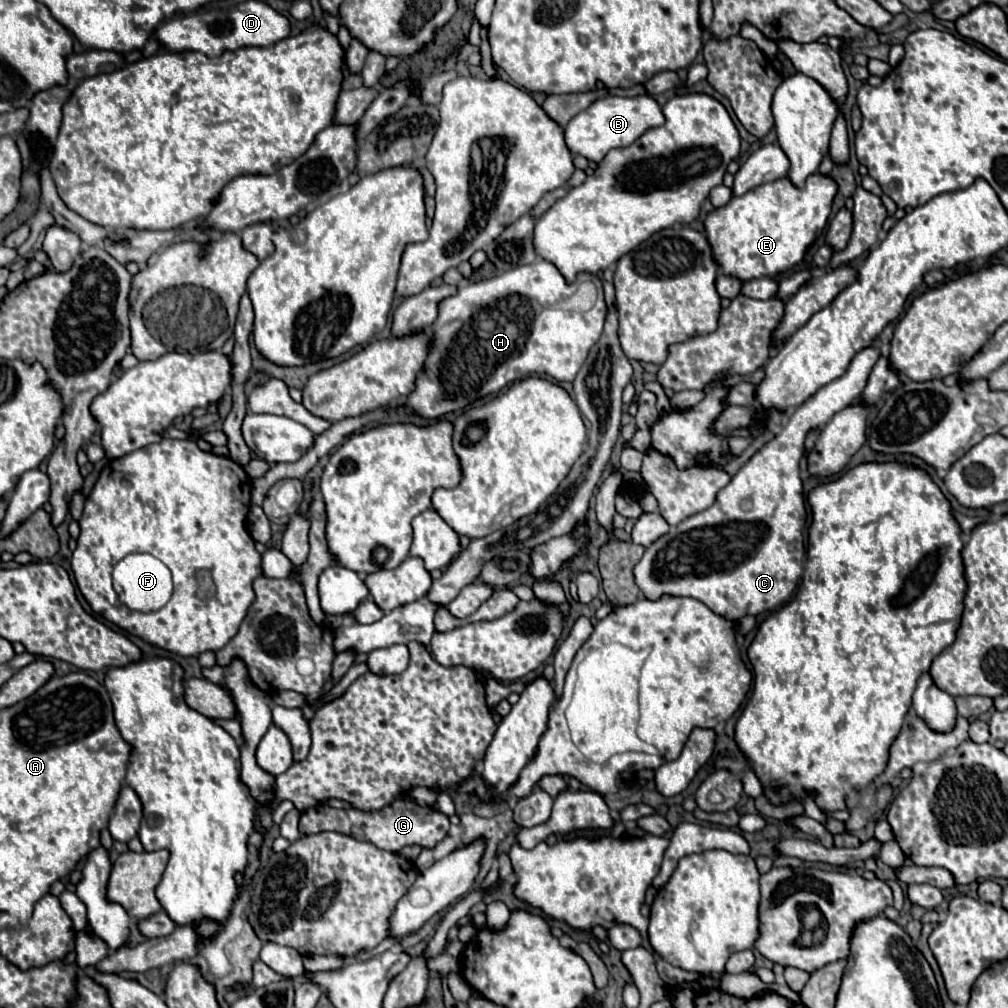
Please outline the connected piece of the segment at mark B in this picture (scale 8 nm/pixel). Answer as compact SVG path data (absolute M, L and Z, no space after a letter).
M649 94L633 96L633 98L623 98L623 96L597 98L587 110L577 114L565 126L565 144L573 154L581 154L591 162L601 162L601 158L605 158L609 150L633 144L645 130L653 126L661 126L661 122L665 122L665 116L661 114L661 106Z

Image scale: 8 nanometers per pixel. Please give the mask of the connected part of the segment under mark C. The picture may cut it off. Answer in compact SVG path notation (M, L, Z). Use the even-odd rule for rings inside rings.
M875 344L857 352L853 356L853 362L849 364L849 370L841 378L817 390L813 398L809 398L789 414L781 432L777 432L777 436L771 442L767 442L759 452L755 452L749 458L749 462L717 494L713 506L673 526L669 534L661 536L645 550L641 562L635 566L635 580L645 598L657 600L661 594L691 596L701 600L715 614L725 616L727 620L733 622L737 622L741 616L747 614L757 616L759 612L775 610L783 602L787 602L803 572L803 556L805 556L803 526L807 522L807 512L805 512L803 484L799 476L799 460L805 452L805 438L809 432L825 426L825 422L829 422L833 414L847 408L861 396L865 382L869 380L869 370L873 370L879 356L881 350Z

